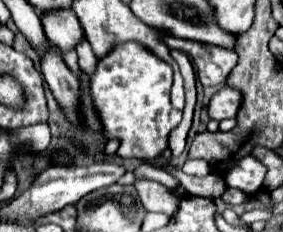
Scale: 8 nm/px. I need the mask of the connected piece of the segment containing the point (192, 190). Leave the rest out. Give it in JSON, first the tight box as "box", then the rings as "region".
{"box":[165,166,225,198],"region":[[[167,166],[165,170],[171,172],[189,194],[201,194],[201,196],[207,196],[207,198],[219,198],[225,192],[225,180],[219,174],[209,174],[205,178],[193,178],[193,176],[187,176],[181,170],[171,168],[171,166]]]}

